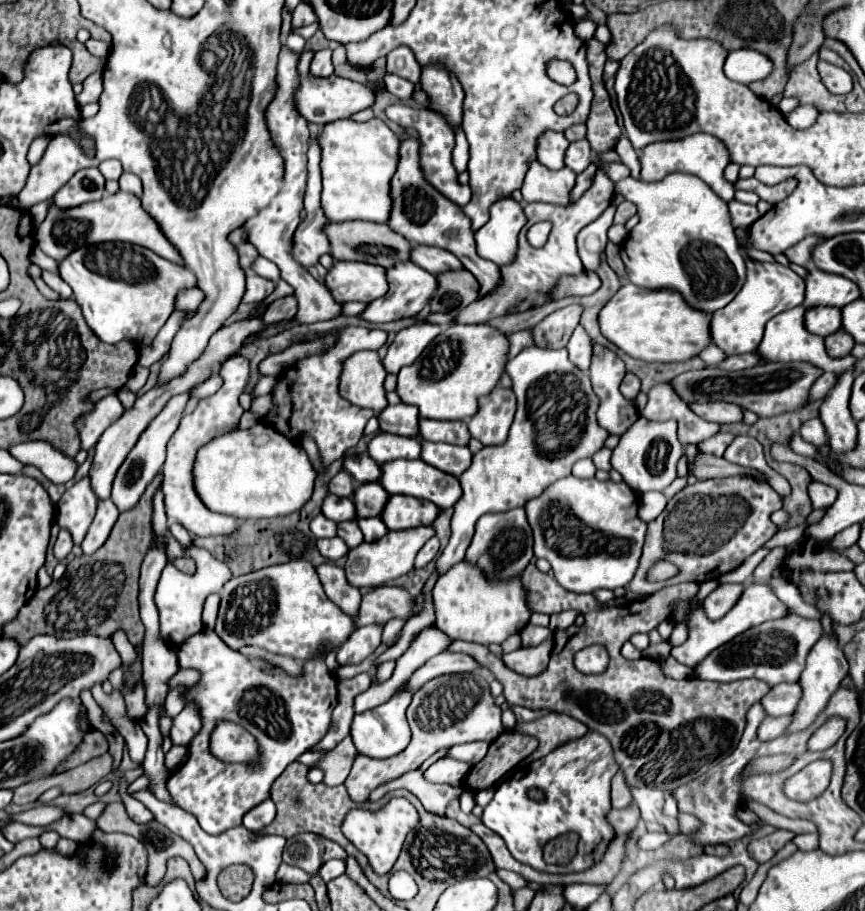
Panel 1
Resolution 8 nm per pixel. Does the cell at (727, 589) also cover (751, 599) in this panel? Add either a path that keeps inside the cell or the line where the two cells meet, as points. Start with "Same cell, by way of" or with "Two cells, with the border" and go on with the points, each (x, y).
Two cells, with the border (701, 605), (706, 617), (709, 617), (710, 621), (717, 621), (724, 617), (740, 600), (746, 584)

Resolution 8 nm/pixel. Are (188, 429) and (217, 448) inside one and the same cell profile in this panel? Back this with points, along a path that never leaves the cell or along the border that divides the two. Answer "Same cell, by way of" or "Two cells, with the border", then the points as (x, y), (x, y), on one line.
Two cells, with the border (236, 429), (231, 433), (226, 433), (212, 439), (212, 441), (198, 449), (193, 466), (192, 479), (194, 489), (198, 492), (198, 497), (202, 501)

